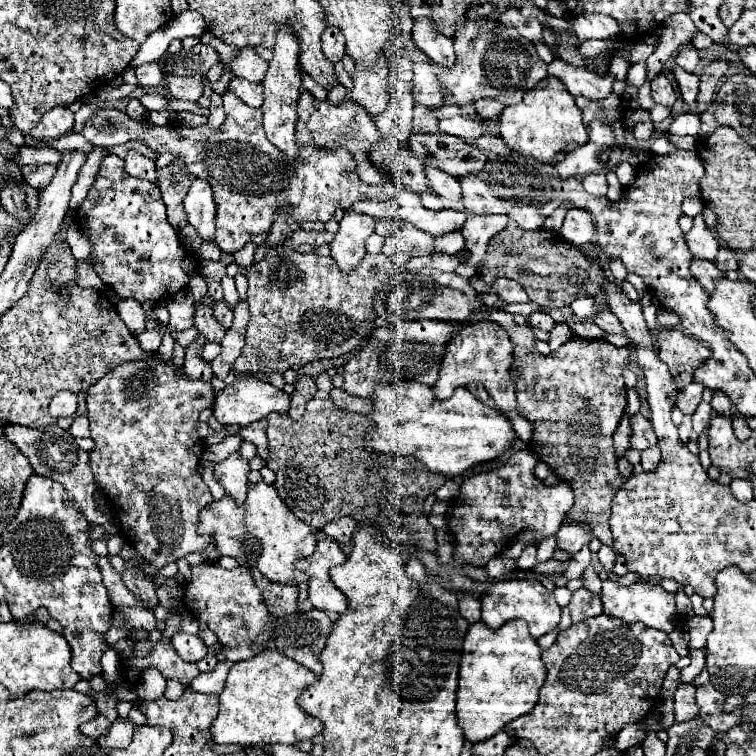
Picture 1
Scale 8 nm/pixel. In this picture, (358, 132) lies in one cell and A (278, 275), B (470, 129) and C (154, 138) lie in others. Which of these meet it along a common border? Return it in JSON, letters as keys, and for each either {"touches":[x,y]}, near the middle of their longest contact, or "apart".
{"A":"apart","B":"apart","C":{"touches":[334,148]}}

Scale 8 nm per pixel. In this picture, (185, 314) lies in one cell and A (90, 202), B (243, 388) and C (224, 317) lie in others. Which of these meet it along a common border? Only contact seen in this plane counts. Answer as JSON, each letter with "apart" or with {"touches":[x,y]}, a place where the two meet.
{"A":{"touches":[175,294]},"B":"apart","C":"apart"}

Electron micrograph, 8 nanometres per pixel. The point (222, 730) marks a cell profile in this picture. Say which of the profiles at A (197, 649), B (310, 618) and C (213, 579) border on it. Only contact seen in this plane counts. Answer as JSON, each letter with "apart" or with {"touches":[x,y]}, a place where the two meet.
{"A":"apart","B":{"touches":[294,660]},"C":{"touches":[247,658]}}

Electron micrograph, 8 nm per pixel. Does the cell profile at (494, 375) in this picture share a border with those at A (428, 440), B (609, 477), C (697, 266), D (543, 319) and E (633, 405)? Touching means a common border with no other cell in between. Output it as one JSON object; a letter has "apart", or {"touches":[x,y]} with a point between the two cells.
{"A":{"touches":[445,398]},"B":{"touches":[512,379]},"C":"apart","D":"apart","E":"apart"}

